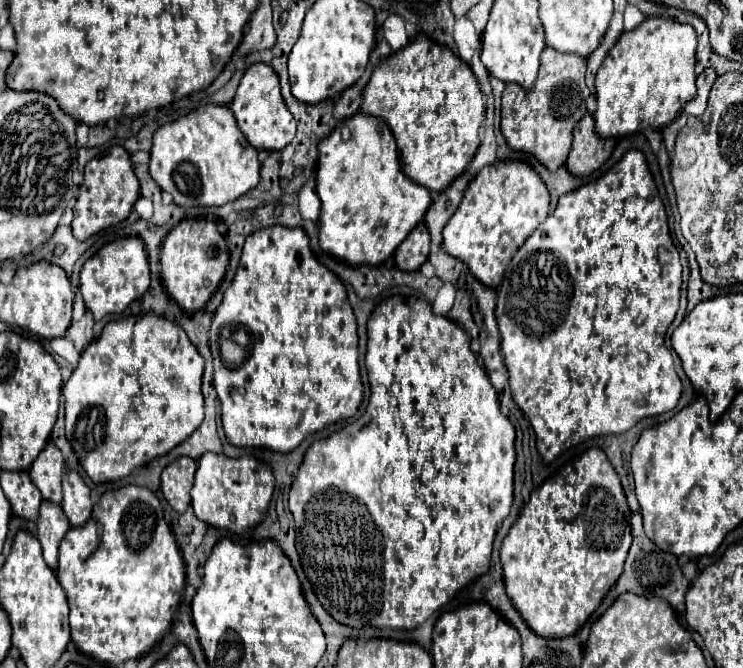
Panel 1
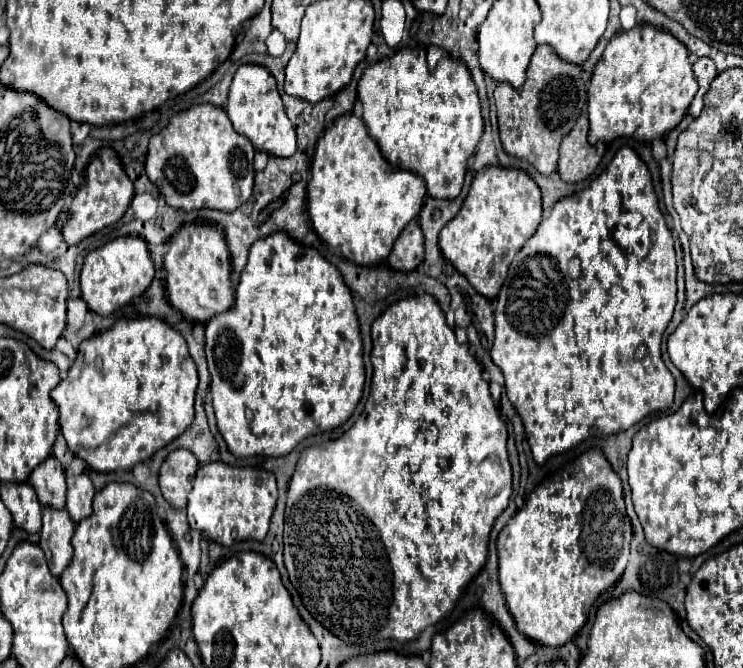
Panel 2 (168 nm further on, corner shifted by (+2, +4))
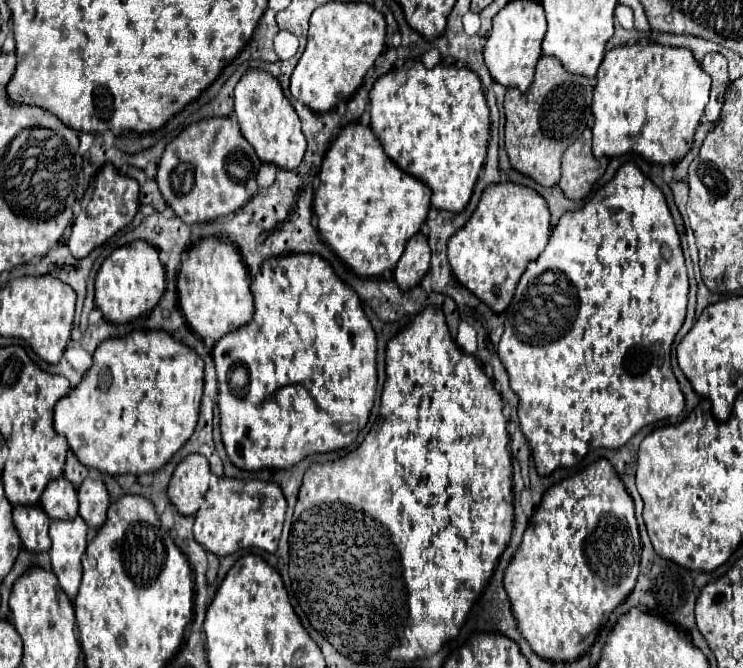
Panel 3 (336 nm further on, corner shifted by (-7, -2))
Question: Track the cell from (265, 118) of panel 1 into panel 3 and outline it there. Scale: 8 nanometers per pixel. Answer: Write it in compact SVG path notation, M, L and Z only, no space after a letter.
M248 70L234 88L234 114L242 136L254 146L262 162L274 164L282 170L294 170L304 156L306 138L300 128L300 118L294 114L280 82L264 70Z

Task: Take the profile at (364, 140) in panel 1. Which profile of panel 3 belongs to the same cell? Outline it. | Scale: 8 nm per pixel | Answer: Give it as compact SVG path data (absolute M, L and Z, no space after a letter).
M348 124L340 130L334 144L328 148L320 174L318 174L318 188L314 194L314 214L318 216L318 234L324 242L332 246L332 250L360 276L360 278L374 278L392 270L402 256L406 242L420 230L426 214L430 210L430 188L400 170L384 152L378 138L370 126L362 124Z

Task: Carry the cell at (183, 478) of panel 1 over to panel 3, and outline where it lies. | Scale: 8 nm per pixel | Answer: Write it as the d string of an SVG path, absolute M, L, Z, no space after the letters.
M190 454L176 466L168 486L168 496L180 514L190 516L198 512L210 486L210 476L208 460L202 454Z

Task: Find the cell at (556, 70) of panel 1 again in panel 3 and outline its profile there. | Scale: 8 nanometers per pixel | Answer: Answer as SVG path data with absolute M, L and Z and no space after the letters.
M542 56L528 92L508 90L504 100L504 144L510 164L520 174L530 176L540 186L554 186L560 178L560 158L564 150L588 128L592 118L592 84L586 76L570 74L554 56Z

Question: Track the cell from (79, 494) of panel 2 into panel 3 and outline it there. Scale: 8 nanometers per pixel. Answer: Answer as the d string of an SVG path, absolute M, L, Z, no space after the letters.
M86 478L78 488L80 516L88 526L102 526L106 522L106 512L110 506L110 496L102 480Z

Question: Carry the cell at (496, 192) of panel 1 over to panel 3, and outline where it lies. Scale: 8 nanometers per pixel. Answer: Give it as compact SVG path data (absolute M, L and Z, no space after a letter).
M512 182L488 186L470 222L448 242L448 260L462 286L470 288L496 314L512 302L516 284L530 260L538 258L550 236L550 212L544 198L528 186Z

